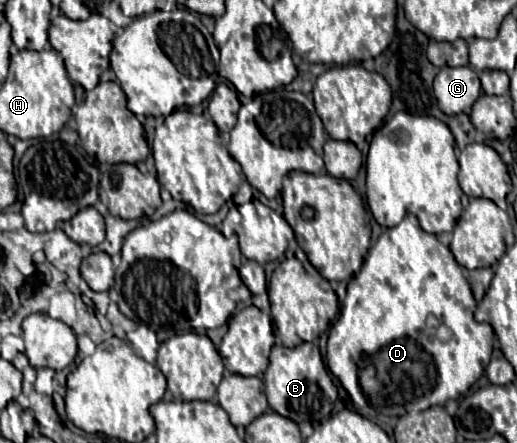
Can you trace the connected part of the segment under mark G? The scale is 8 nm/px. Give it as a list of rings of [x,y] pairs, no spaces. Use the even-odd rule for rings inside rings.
[[[446,66],[434,78],[434,94],[438,100],[438,108],[444,114],[454,116],[460,112],[468,112],[482,94],[482,88],[472,68]]]

